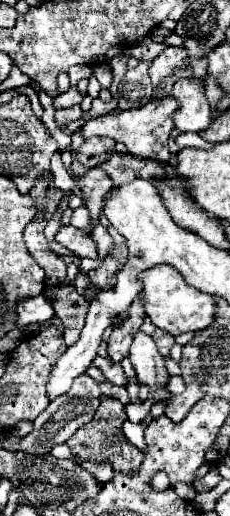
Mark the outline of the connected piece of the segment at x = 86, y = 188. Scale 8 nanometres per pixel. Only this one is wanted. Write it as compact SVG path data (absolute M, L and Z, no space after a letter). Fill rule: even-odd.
M95 167L95 169L87 171L85 175L81 175L78 185L81 187L81 201L87 207L89 217L91 217L89 227L85 227L83 231L93 233L93 227L101 219L101 211L103 211L103 205L105 205L105 195L115 185L111 183L111 177L105 171L101 171L99 167Z

